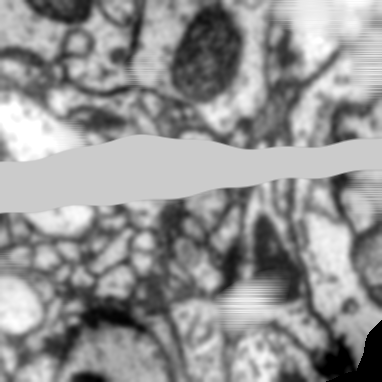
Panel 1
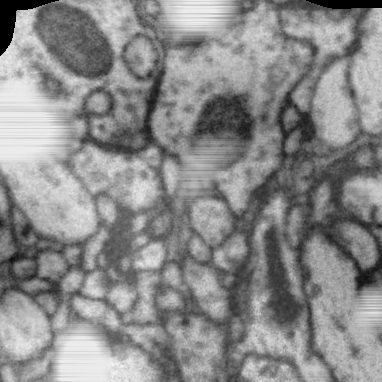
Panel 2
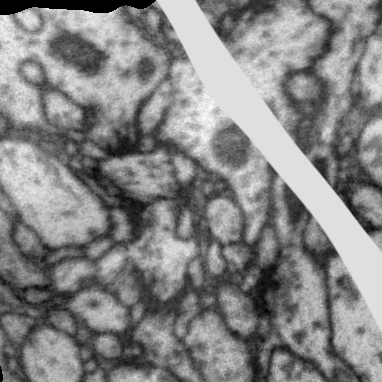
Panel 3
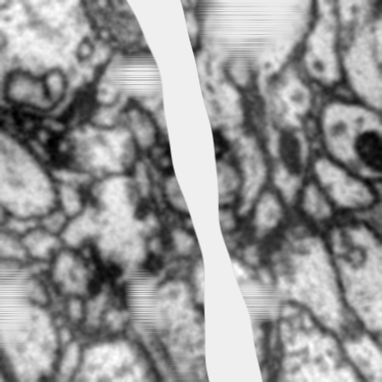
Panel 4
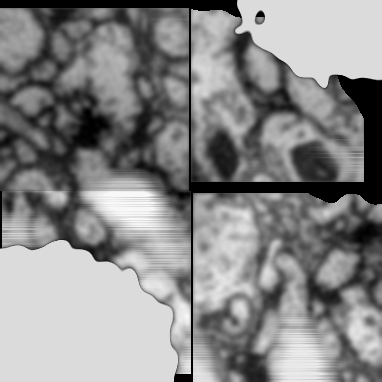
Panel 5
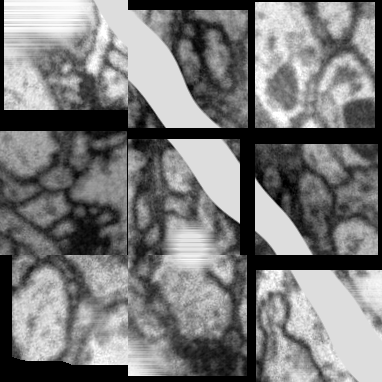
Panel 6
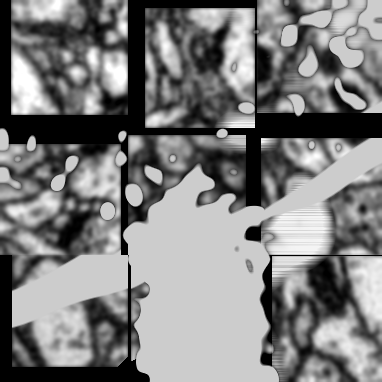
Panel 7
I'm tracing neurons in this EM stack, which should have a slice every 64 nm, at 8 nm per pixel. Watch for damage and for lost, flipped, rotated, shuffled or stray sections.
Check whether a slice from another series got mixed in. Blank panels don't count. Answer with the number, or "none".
none

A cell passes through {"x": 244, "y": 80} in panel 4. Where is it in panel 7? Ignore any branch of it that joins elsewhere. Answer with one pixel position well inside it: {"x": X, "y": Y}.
{"x": 211, "y": 16}

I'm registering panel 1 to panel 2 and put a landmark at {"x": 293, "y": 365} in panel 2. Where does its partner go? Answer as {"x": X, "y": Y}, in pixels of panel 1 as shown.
{"x": 290, "y": 331}

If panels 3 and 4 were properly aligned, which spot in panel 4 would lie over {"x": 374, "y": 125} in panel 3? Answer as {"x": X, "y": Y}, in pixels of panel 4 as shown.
{"x": 335, "y": 113}

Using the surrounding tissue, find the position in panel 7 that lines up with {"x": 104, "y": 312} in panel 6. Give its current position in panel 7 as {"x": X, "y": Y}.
{"x": 123, "y": 325}

